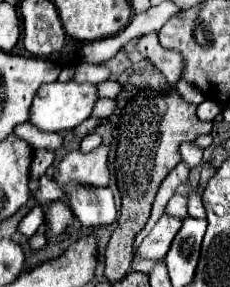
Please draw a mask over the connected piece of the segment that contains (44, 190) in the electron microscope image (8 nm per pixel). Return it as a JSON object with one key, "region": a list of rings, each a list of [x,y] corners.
{"region":[[[46,175],[40,178],[40,185],[36,191],[32,191],[30,195],[38,205],[46,205],[54,199],[60,199],[60,185],[56,185],[56,181],[48,179]]]}

